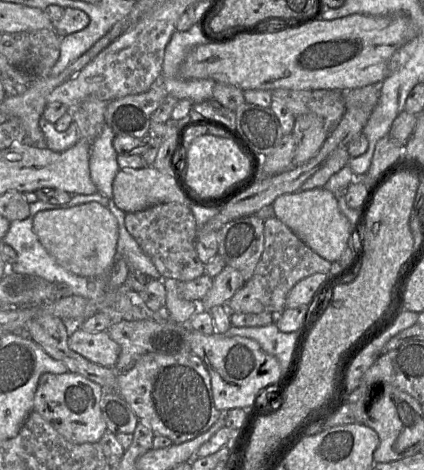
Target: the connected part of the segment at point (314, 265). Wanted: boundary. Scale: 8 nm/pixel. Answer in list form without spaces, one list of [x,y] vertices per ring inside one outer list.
[[[276,216],[264,220],[264,249],[253,276],[227,303],[231,313],[283,312],[291,289],[302,279],[316,273],[329,274],[331,262],[310,249]]]

